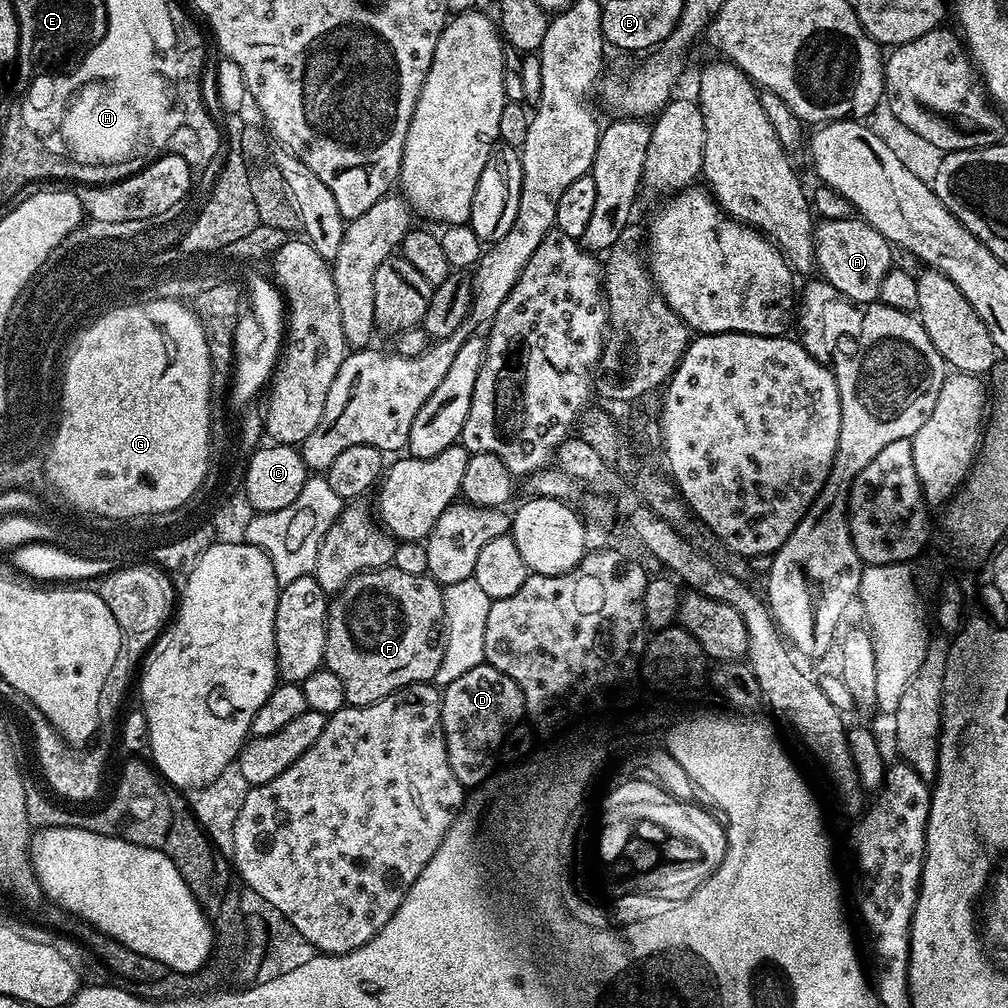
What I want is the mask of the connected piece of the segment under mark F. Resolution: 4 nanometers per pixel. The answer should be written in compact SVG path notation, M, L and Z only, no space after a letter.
M391 566L369 568L367 572L349 575L341 583L335 595L328 600L323 667L338 674L345 705L353 708L370 706L392 692L399 692L410 684L423 684L435 677L442 651L443 596L441 585L431 576L405 574Z

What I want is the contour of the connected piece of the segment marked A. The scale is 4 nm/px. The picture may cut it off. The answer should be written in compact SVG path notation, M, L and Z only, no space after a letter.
M851 215L837 220L821 219L815 225L812 244L816 248L815 267L818 272L820 268L819 275L834 290L857 306L867 306L879 301L882 278L886 278L888 269L894 264L894 248L887 238L874 230L874 226Z

